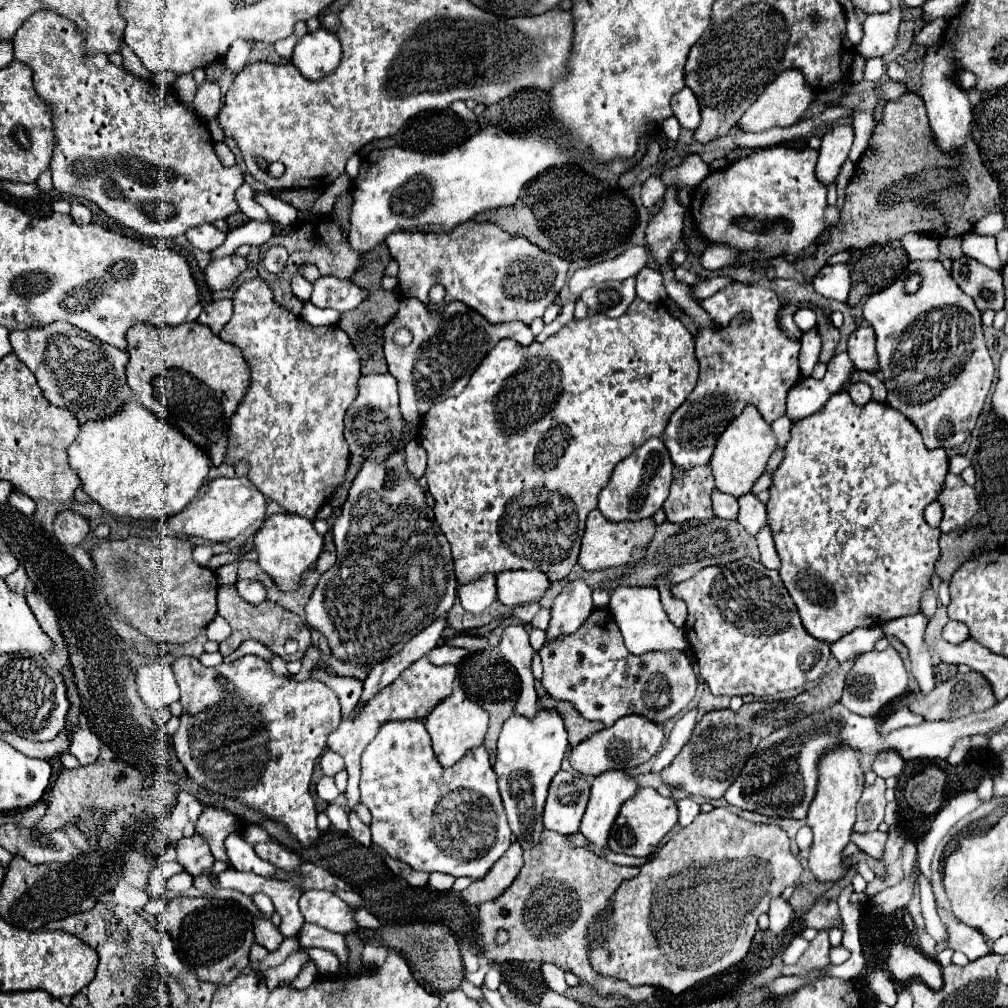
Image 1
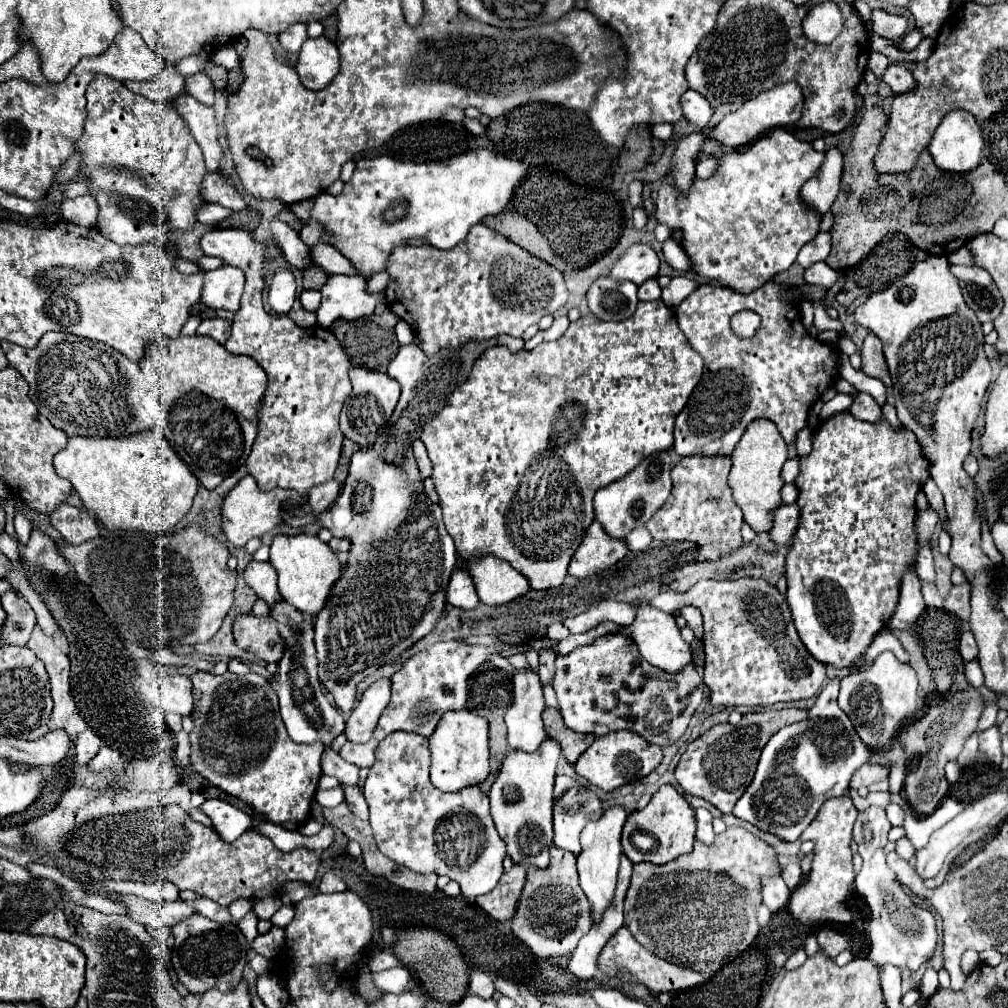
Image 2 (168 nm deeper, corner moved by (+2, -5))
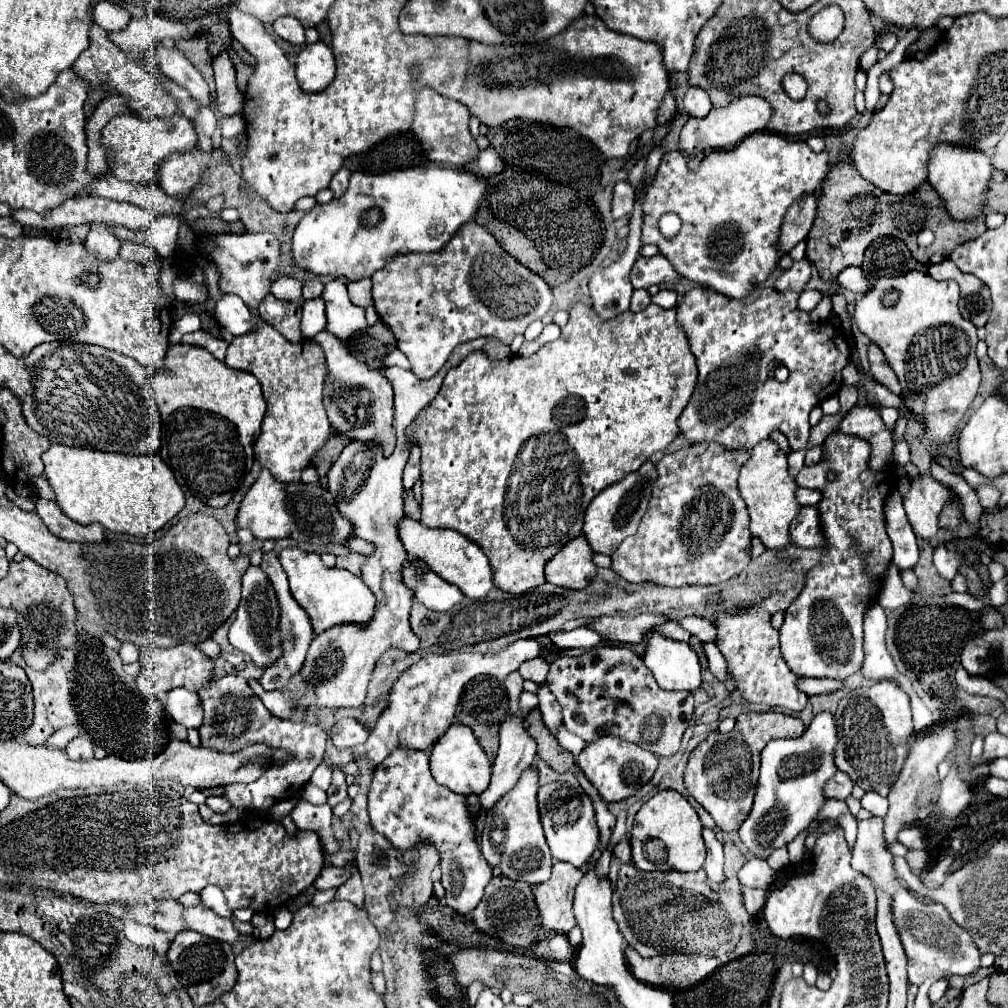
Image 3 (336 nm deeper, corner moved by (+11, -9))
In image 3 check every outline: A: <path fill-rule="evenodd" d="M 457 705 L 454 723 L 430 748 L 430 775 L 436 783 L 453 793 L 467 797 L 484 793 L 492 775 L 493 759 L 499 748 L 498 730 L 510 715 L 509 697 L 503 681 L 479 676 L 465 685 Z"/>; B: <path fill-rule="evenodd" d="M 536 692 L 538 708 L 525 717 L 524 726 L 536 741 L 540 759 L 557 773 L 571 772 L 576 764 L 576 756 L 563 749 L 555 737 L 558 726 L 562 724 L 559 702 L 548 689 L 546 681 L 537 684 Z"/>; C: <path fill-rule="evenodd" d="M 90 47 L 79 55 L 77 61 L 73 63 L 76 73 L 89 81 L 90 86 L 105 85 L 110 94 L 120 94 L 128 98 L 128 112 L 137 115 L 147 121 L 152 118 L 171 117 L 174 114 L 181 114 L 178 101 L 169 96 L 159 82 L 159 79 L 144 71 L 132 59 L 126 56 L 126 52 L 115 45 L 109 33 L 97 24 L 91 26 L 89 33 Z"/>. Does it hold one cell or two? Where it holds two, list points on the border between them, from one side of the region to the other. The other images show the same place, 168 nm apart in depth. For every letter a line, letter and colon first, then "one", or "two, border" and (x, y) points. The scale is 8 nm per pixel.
A: two, border (455, 721), (462, 722), (470, 728), (489, 761)
B: two, border (538, 708), (542, 721), (554, 734)
C: one

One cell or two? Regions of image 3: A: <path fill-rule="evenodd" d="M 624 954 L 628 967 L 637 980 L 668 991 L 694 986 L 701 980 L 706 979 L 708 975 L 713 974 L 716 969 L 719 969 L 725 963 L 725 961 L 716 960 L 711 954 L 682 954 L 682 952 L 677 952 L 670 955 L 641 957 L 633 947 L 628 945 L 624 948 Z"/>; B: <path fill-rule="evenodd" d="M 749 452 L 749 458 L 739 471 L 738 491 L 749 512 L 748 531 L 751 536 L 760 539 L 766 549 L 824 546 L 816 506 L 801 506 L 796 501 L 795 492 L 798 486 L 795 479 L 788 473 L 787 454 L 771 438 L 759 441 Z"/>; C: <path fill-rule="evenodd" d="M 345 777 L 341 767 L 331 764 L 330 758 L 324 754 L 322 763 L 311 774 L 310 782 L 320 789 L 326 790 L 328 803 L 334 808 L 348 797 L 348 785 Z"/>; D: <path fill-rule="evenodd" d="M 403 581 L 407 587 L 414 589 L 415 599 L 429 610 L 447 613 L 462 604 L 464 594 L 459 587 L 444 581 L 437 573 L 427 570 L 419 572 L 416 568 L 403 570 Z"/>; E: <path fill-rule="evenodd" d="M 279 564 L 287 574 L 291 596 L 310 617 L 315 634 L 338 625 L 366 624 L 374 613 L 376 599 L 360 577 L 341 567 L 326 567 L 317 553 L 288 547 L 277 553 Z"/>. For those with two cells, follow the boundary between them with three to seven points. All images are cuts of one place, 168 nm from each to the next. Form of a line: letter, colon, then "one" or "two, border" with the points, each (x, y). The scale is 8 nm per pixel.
A: one
B: two, border (802, 506), (788, 527), (787, 539), (790, 545)
C: two, border (322, 763), (331, 771), (330, 783), (326, 789)
D: one
E: one

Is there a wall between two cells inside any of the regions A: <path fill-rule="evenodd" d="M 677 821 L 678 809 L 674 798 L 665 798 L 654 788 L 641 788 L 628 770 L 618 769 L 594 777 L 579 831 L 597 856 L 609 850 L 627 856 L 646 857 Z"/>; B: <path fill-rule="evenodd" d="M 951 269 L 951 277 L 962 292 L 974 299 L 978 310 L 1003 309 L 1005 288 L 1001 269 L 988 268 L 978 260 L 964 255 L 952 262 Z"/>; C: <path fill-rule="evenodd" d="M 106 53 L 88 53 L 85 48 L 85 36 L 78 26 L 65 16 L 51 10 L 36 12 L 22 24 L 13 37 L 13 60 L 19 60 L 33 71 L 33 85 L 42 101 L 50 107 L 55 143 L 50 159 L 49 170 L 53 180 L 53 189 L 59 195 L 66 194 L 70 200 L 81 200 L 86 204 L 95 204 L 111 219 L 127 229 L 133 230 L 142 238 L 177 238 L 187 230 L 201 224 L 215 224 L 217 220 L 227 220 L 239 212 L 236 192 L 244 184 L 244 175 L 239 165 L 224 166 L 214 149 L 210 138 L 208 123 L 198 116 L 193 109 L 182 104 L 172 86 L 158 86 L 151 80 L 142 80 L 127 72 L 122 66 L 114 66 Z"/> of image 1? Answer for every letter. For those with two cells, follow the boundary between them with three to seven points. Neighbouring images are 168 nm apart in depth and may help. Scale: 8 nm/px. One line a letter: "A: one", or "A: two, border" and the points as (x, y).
A: two, border (640, 789), (619, 808), (608, 833), (608, 849)
B: one
C: one

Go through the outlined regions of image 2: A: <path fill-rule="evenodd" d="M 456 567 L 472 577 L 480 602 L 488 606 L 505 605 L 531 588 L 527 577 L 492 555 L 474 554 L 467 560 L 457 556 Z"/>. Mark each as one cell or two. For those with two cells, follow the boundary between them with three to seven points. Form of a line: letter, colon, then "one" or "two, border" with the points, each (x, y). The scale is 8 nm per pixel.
A: one

